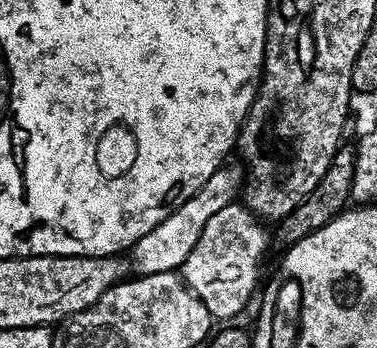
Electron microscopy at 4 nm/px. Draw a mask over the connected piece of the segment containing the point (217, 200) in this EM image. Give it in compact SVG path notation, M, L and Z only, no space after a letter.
M230 165L220 167L213 173L213 177L209 177L209 181L205 181L205 185L201 185L197 193L193 193L193 197L189 197L189 201L185 201L185 205L181 205L173 214L165 217L161 225L145 233L145 237L141 237L130 247L130 266L134 270L136 267L139 275L152 275L166 271L178 272L183 266L185 257L193 253L193 245L197 245L197 237L201 237L201 231L208 224L209 217L214 217L220 209L225 209L225 205L236 202L244 183L245 175L240 168L238 171Z

